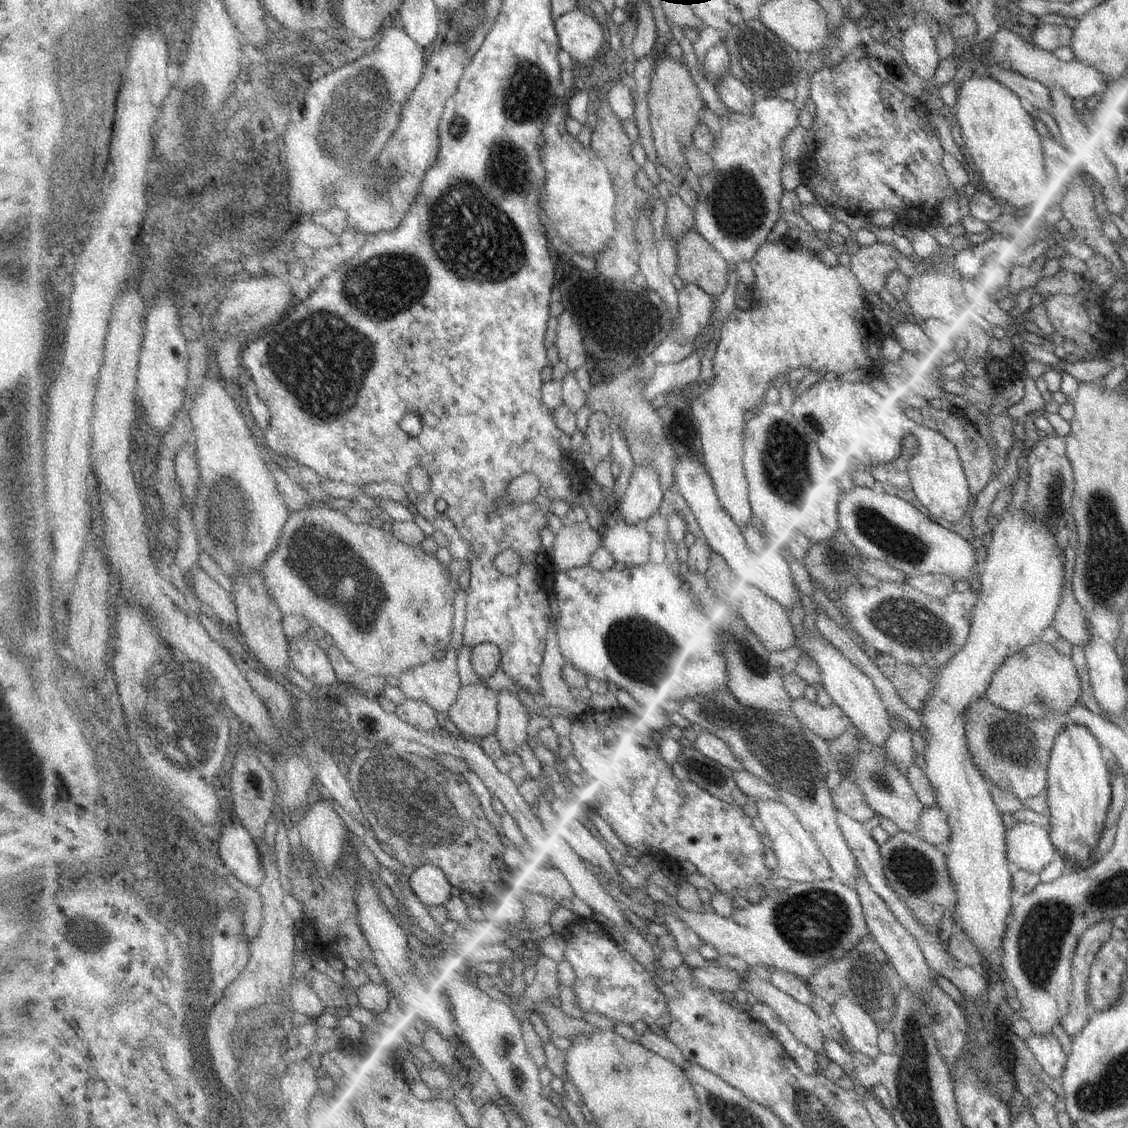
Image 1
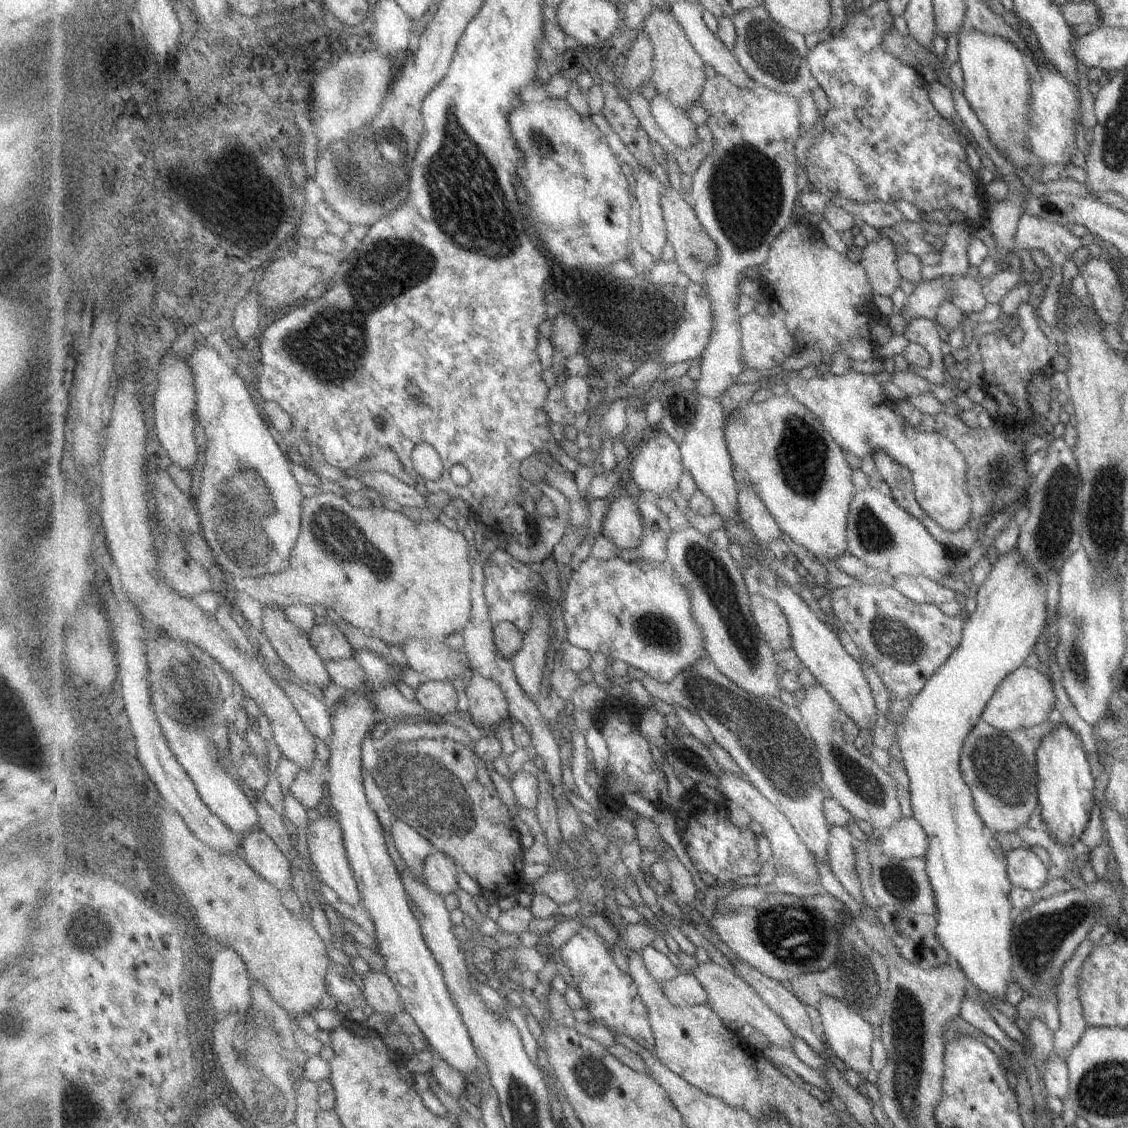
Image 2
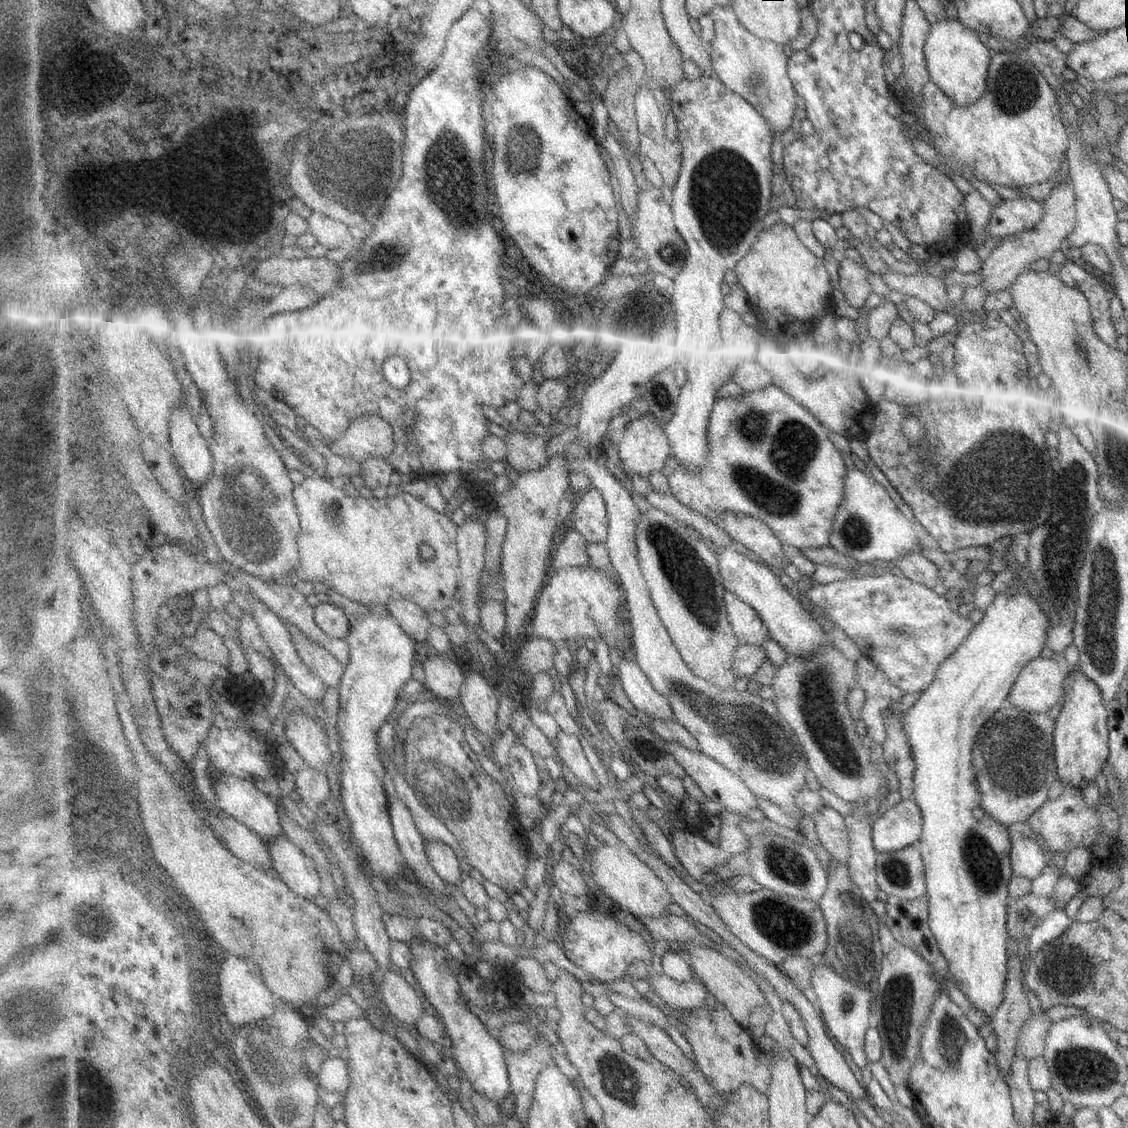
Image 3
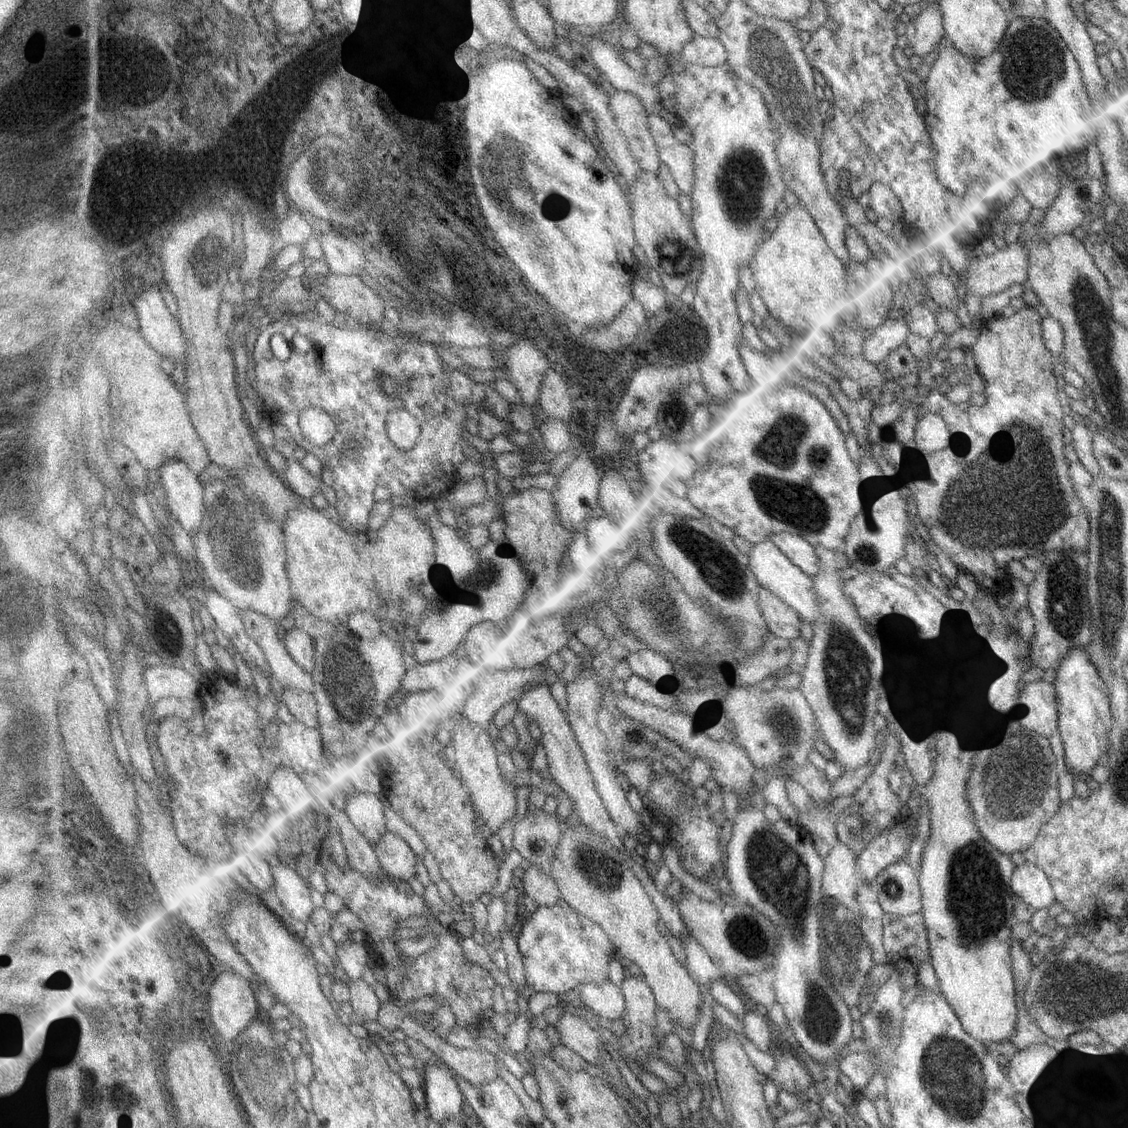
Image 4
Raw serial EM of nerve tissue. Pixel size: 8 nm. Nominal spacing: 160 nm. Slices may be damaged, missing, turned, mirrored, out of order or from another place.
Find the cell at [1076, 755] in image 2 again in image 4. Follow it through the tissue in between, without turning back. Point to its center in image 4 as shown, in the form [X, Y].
[1083, 706]

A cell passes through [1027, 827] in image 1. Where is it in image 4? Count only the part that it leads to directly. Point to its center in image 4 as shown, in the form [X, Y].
[1034, 889]

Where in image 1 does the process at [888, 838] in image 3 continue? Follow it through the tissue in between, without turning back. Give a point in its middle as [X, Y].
[936, 829]

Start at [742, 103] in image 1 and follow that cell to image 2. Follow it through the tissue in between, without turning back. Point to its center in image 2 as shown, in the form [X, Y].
[709, 45]

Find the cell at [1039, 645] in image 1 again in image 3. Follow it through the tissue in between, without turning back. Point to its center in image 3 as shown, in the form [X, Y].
[1040, 687]

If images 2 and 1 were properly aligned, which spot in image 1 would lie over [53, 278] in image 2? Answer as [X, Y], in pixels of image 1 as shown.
[30, 271]

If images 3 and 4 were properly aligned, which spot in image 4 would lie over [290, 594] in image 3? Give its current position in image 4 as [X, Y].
[276, 625]

